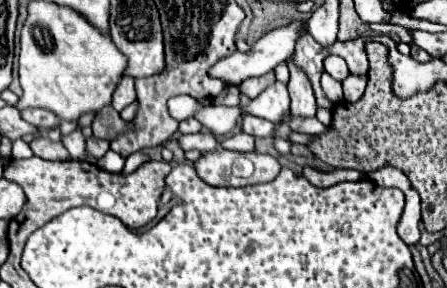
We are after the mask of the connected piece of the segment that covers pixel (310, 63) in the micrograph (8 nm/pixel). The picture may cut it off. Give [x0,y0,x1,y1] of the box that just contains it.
[293,34,333,112]

